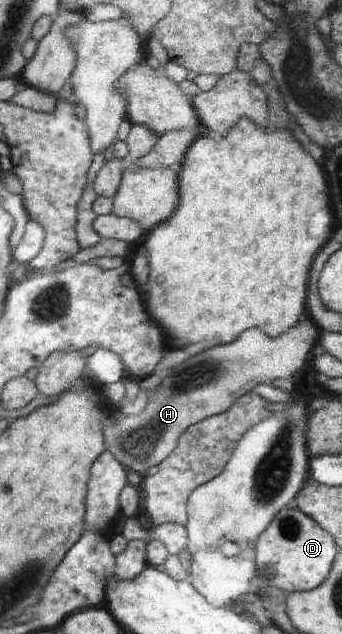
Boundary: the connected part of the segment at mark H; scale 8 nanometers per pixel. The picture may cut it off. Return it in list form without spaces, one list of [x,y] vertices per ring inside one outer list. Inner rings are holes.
[[[310,320],[296,324],[292,332],[284,332],[284,336],[276,338],[266,336],[260,328],[252,328],[232,344],[220,344],[186,360],[178,368],[171,368],[170,378],[166,380],[170,384],[161,384],[158,392],[147,398],[146,408],[140,410],[140,414],[128,416],[120,413],[120,420],[110,428],[104,428],[108,452],[120,456],[120,464],[124,464],[124,468],[144,478],[152,466],[158,466],[170,452],[174,452],[180,434],[184,434],[192,424],[226,412],[240,396],[245,396],[258,384],[296,378],[319,334],[320,330]]]

